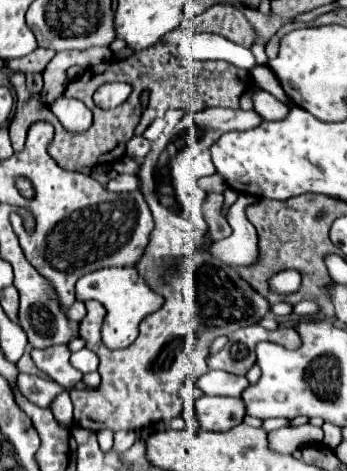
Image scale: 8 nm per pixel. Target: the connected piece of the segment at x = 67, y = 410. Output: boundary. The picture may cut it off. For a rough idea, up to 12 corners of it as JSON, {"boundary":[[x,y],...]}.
{"boundary":[[68,391],[54,399],[50,409],[67,429],[74,423],[73,404]]}

